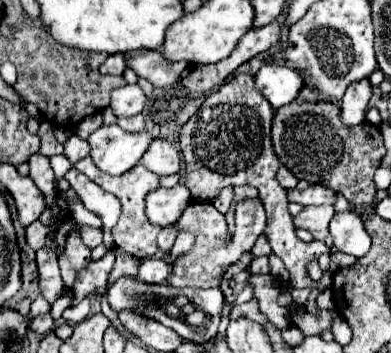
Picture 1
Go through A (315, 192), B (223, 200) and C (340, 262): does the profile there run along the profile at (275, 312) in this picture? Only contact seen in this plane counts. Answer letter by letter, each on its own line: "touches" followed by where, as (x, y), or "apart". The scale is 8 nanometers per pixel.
A: apart
B: apart
C: apart

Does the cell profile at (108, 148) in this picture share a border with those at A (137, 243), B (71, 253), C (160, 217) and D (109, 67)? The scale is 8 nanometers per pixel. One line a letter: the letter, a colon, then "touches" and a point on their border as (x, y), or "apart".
A: touches (109, 173)
B: apart
C: apart
D: apart

